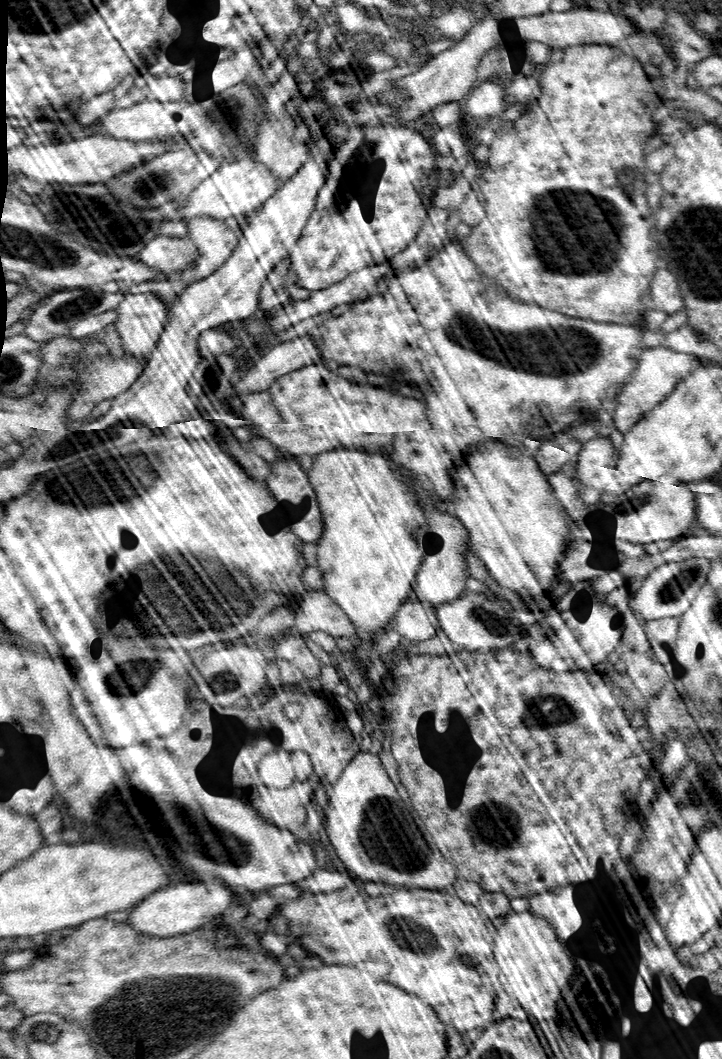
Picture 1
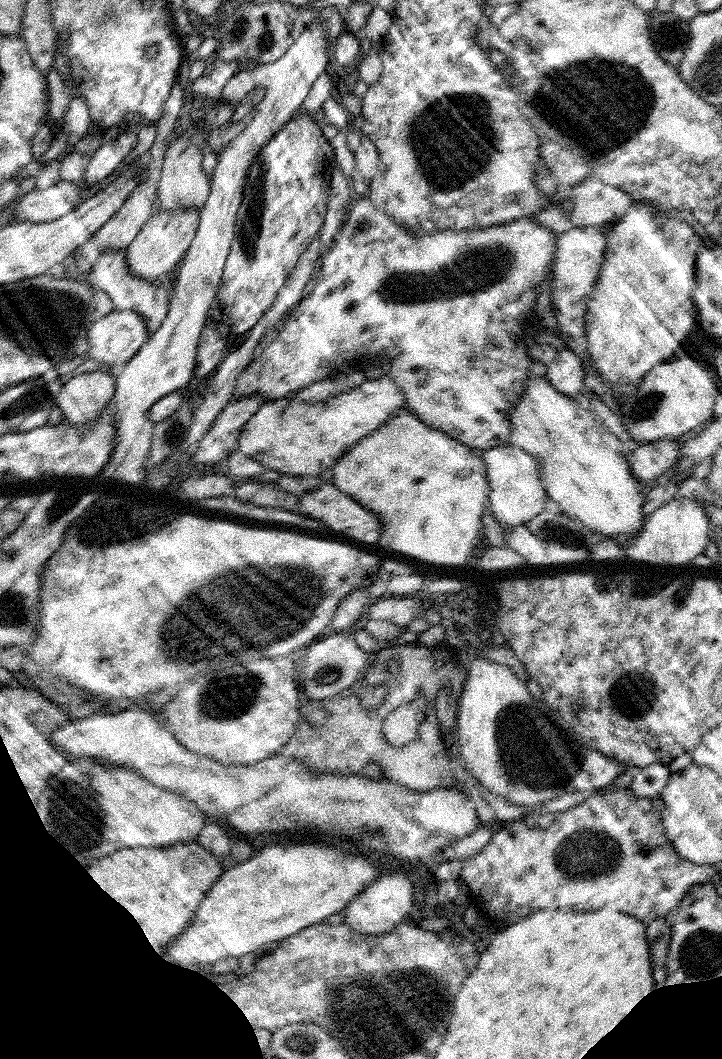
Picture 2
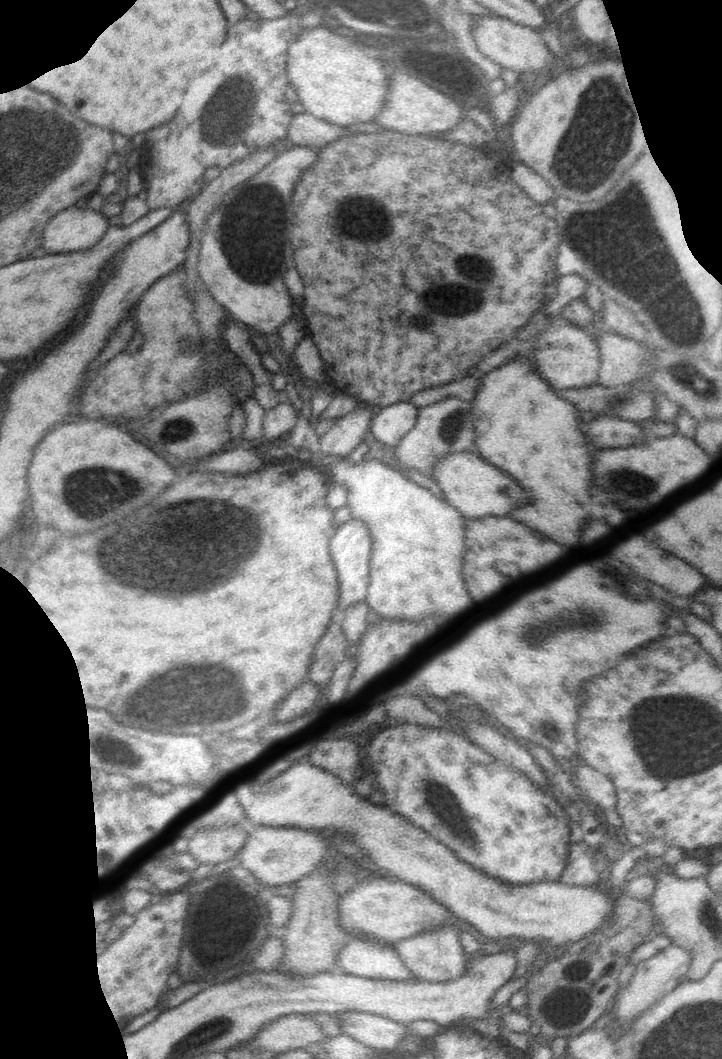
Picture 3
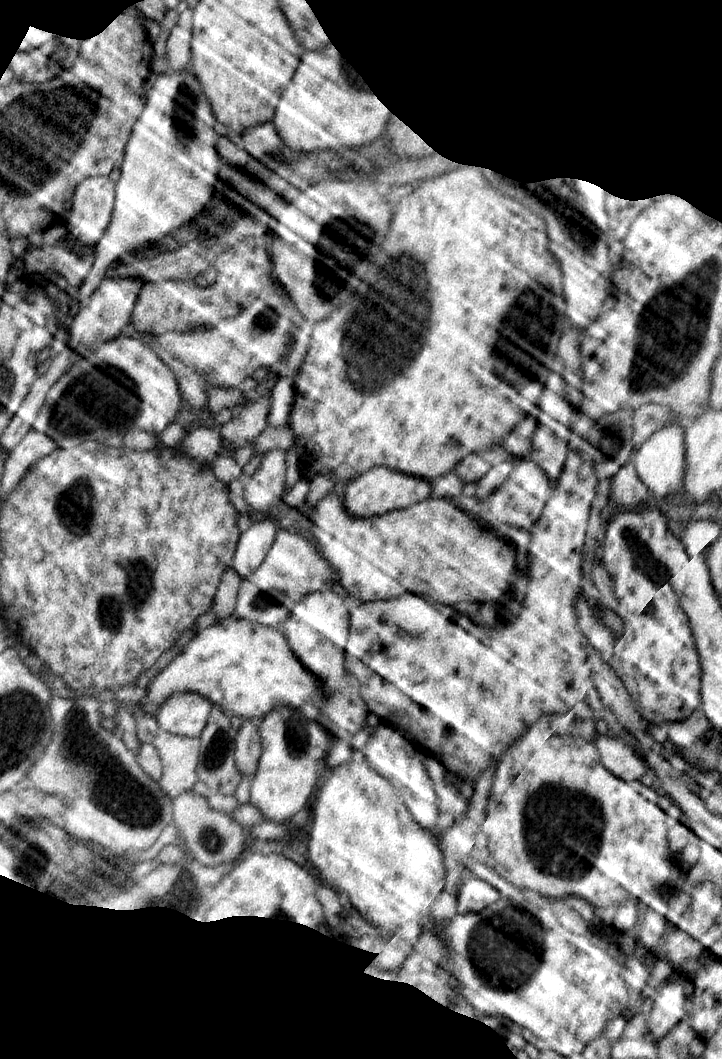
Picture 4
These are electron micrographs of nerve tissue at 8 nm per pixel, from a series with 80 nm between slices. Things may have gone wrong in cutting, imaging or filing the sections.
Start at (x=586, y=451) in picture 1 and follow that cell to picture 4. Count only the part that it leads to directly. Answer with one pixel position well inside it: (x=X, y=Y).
(x=322, y=616)

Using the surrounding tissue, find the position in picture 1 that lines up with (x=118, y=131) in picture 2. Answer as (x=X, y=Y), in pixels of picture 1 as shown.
(x=223, y=67)

